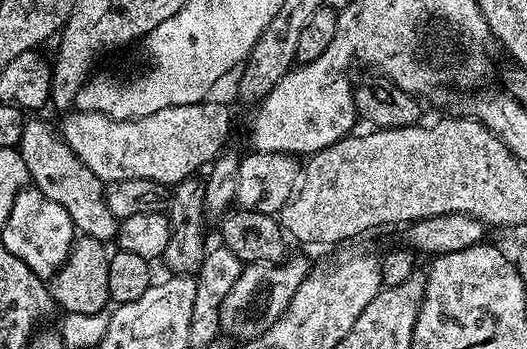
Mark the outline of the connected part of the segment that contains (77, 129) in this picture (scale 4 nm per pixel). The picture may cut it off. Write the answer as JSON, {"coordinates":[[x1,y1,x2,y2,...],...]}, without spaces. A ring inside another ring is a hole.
{"coordinates":[[205,100,191,106,172,106,162,108,153,115,142,116,133,121,120,121,108,115,99,114,94,111,68,112,63,115,64,123,59,123,58,133,64,139,65,144,73,150,98,176,100,181,107,184,118,180,154,180,161,182,163,186,176,188,191,176,195,170,207,167,216,161,221,153,224,141,232,130,232,114,224,106,219,106,213,100]]}

